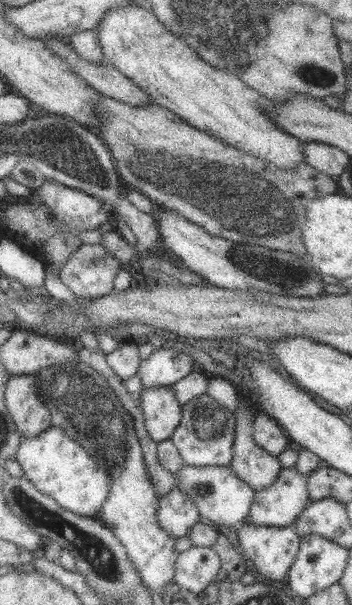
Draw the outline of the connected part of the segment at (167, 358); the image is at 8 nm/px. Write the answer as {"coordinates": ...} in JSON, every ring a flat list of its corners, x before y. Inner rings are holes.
{"coordinates":[[160,347,140,363,138,372,142,388,172,387,176,382,198,369,189,354]]}

